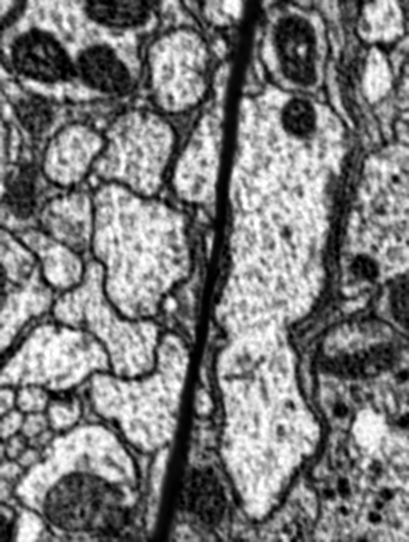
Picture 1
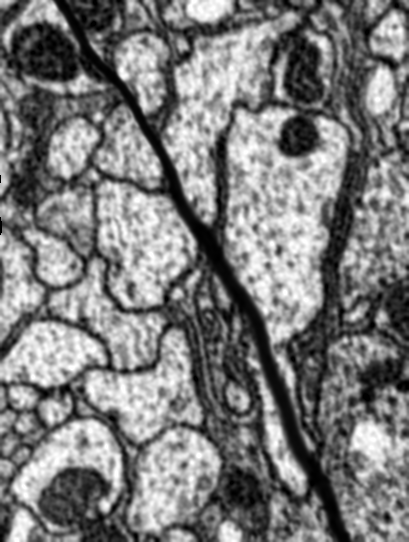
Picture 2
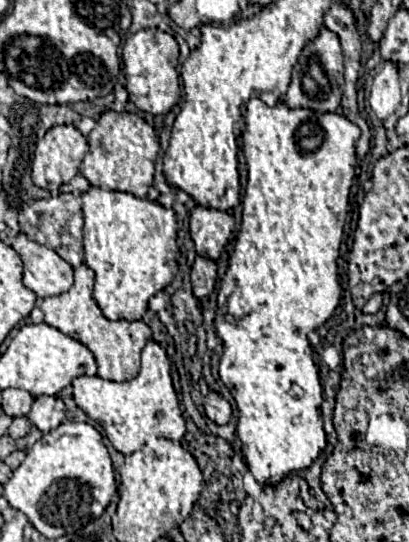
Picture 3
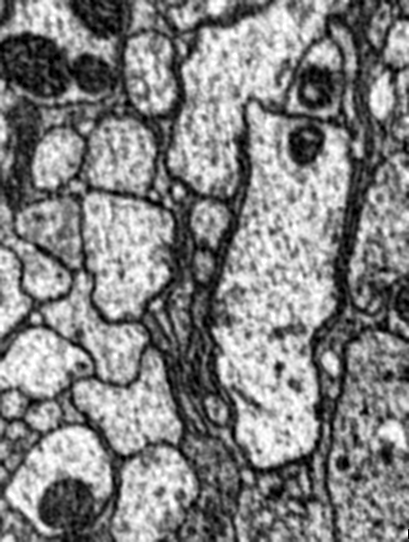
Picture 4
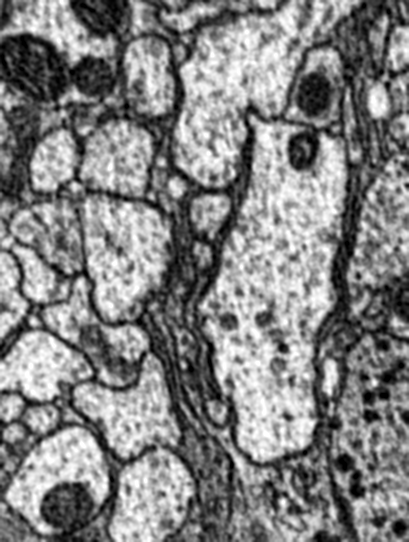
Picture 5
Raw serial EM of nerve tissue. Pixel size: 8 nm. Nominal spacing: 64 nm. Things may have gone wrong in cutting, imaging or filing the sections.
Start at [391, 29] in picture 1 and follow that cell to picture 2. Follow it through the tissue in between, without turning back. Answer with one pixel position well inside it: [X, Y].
[389, 38]

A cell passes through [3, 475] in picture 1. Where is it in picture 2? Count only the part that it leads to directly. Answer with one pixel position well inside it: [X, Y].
[4, 468]

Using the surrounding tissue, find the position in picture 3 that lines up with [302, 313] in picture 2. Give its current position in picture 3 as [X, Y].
[318, 305]

